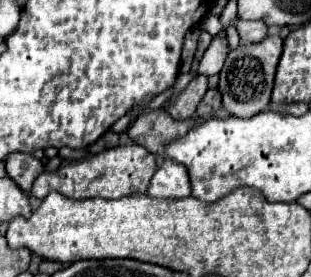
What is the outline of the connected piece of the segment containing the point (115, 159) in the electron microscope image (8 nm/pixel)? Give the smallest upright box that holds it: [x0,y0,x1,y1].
[31,144,157,200]

